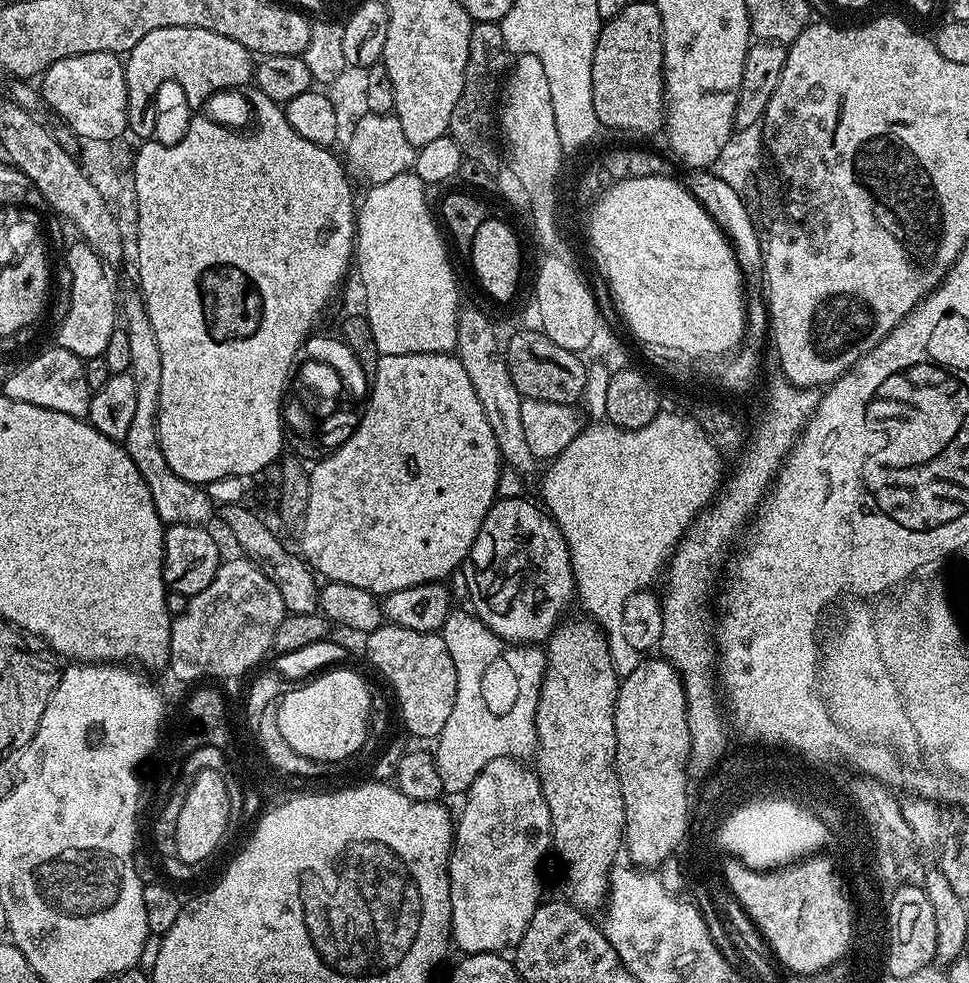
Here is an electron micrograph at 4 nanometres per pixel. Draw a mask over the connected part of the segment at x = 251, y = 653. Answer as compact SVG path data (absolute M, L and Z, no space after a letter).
M247 558L239 559L225 559L214 574L214 582L210 582L202 594L188 597L186 610L173 619L166 668L172 671L174 679L198 680L196 682L228 680L231 676L250 671L271 650L276 631L286 617L282 594L278 594L278 586L274 586L274 582L270 582L270 578L266 578L266 574L262 574L256 564Z

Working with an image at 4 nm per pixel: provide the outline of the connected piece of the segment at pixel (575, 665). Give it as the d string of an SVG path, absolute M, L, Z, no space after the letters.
M565 619L557 627L556 631L548 637L546 641L546 655L548 658L548 669L544 672L544 681L536 711L536 750L534 753L534 771L540 785L542 794L546 798L546 806L550 806L550 822L552 823L552 848L560 855L560 860L564 863L564 892L568 903L592 914L596 907L598 909L605 903L609 895L609 876L614 865L617 863L616 855L621 855L624 838L624 803L622 802L622 790L618 782L616 773L616 727L614 718L616 717L616 699L620 689L621 677L617 676L614 666L610 660L610 649L608 648L608 638L603 631L591 619L584 620Z

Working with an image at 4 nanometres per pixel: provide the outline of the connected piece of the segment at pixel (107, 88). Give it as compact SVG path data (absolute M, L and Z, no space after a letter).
M114 52L78 54L74 58L62 58L51 64L39 77L38 89L43 103L52 107L79 135L81 141L102 139L116 142L120 135L128 132L128 103L126 102L126 78L124 60Z

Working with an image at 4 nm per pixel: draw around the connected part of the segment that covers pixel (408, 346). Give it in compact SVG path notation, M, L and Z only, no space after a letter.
M411 170L395 175L388 182L373 184L368 190L364 201L359 201L356 213L354 268L360 271L357 273L362 286L366 286L362 312L370 322L370 330L374 330L374 342L381 356L455 353L462 301L448 252L444 249L445 237L437 221L432 221L432 212L428 209L426 185Z

